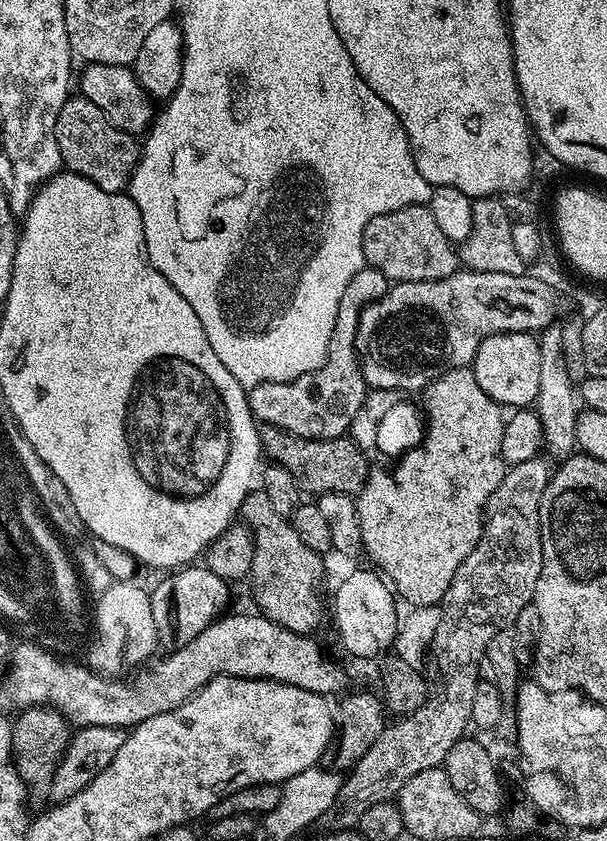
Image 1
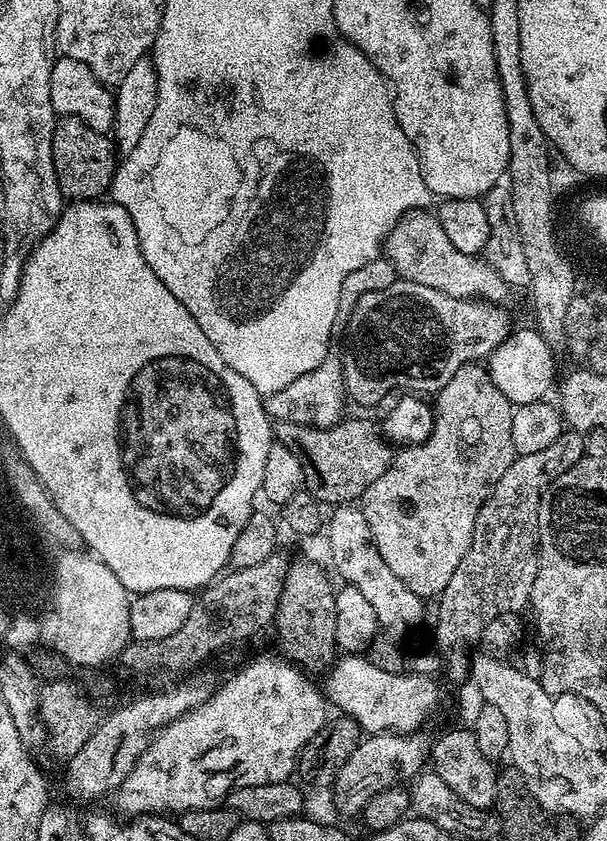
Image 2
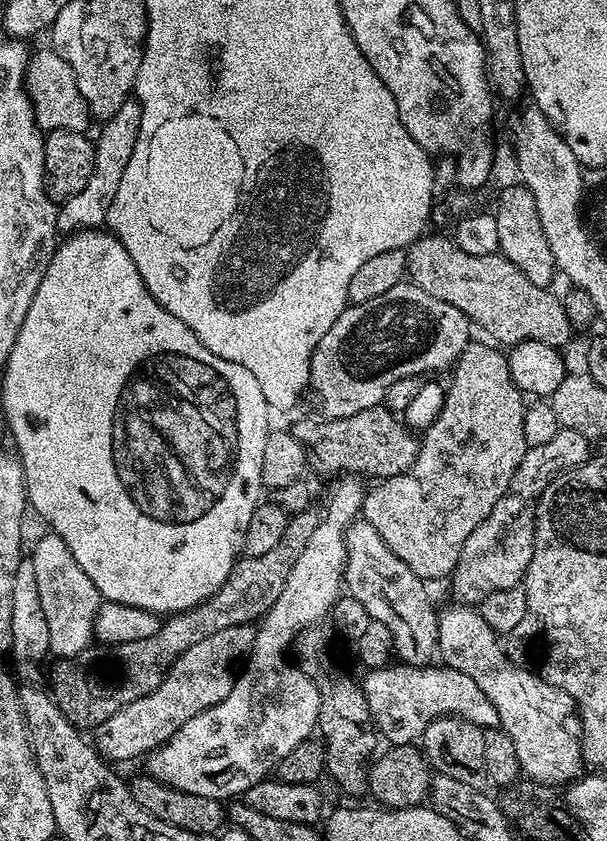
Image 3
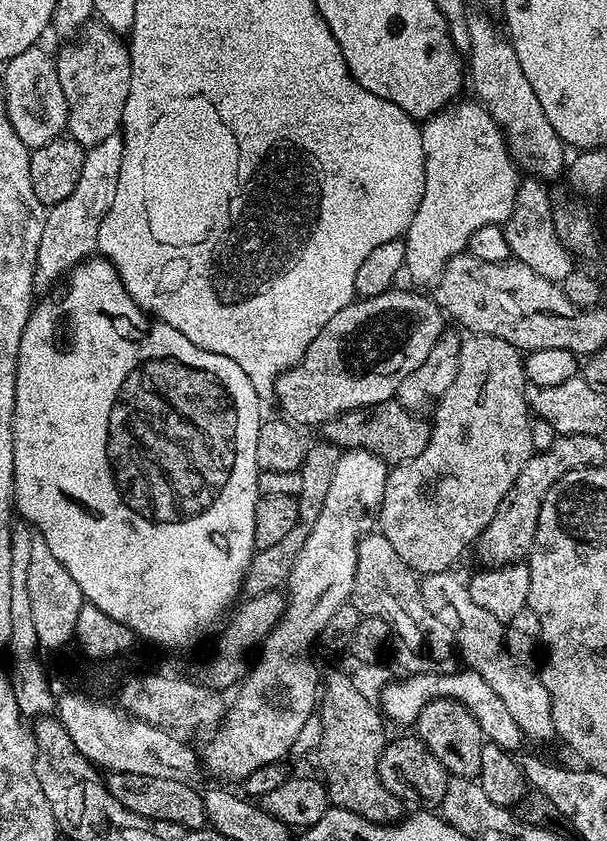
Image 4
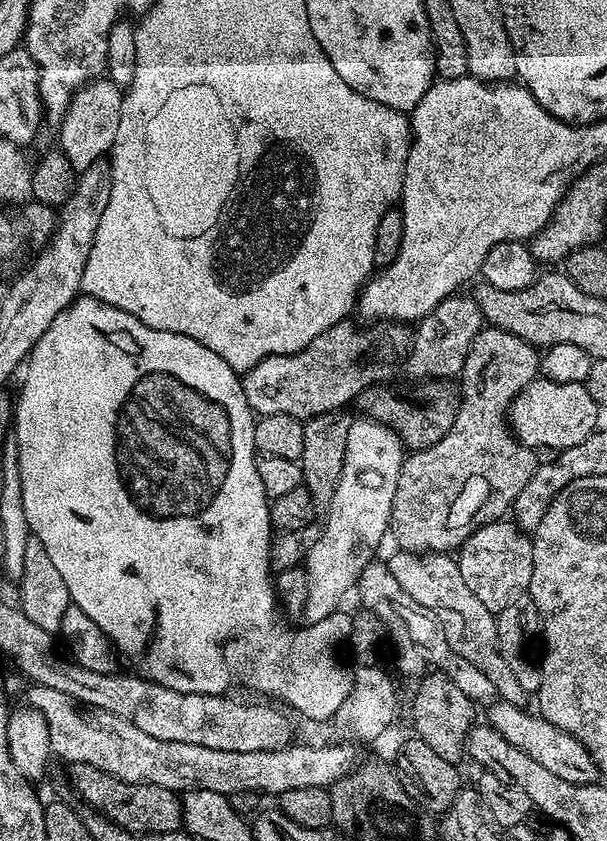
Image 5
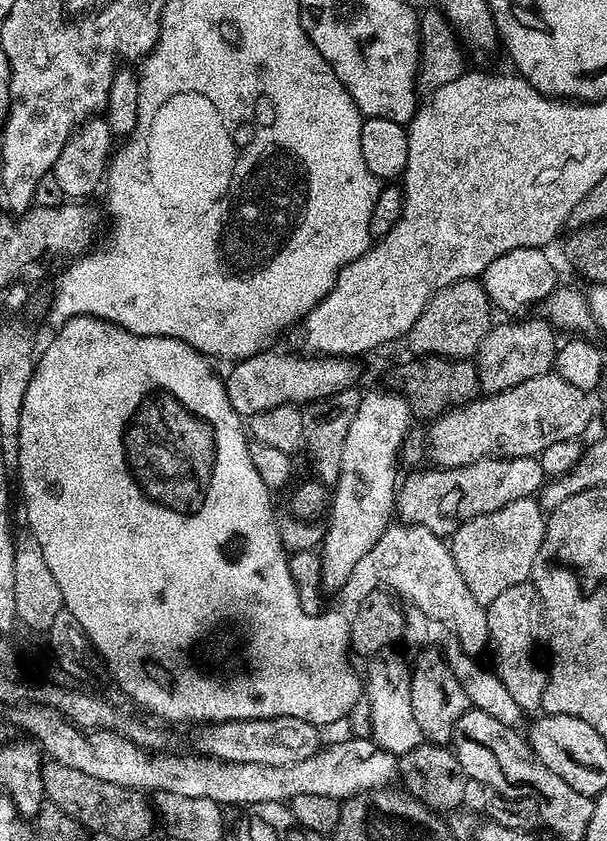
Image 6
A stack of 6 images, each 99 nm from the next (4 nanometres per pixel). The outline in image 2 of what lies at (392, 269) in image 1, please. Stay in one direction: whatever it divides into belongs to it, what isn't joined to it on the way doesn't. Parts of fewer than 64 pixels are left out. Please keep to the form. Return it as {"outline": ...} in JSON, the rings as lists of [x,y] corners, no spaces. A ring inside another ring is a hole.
{"outline":[[[428,210],[408,212],[384,240],[383,255],[394,266],[397,277],[418,282],[418,286],[430,286],[450,298],[475,298],[503,305],[504,299],[510,295],[510,289],[498,270],[494,270],[487,259],[462,254],[462,250],[457,250],[450,243],[450,238],[446,238],[439,215],[432,213],[431,216],[430,213]]]}

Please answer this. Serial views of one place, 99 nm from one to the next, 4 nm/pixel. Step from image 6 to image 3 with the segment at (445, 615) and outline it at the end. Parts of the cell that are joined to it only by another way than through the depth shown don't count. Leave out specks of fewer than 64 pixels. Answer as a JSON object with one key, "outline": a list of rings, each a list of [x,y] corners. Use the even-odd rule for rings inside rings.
{"outline":[[[456,602],[453,608],[439,613],[440,638],[438,641],[438,656],[447,667],[454,670],[462,670],[462,674],[474,678],[482,689],[482,694],[494,702],[494,708],[498,710],[500,728],[514,742],[514,750],[518,750],[518,762],[521,773],[527,779],[536,780],[539,784],[549,786],[567,786],[581,775],[582,749],[580,737],[568,723],[574,720],[574,705],[570,694],[566,690],[558,690],[554,685],[544,681],[543,675],[536,676],[528,666],[521,666],[508,657],[504,651],[501,637],[490,627],[475,607],[465,606]]]}

